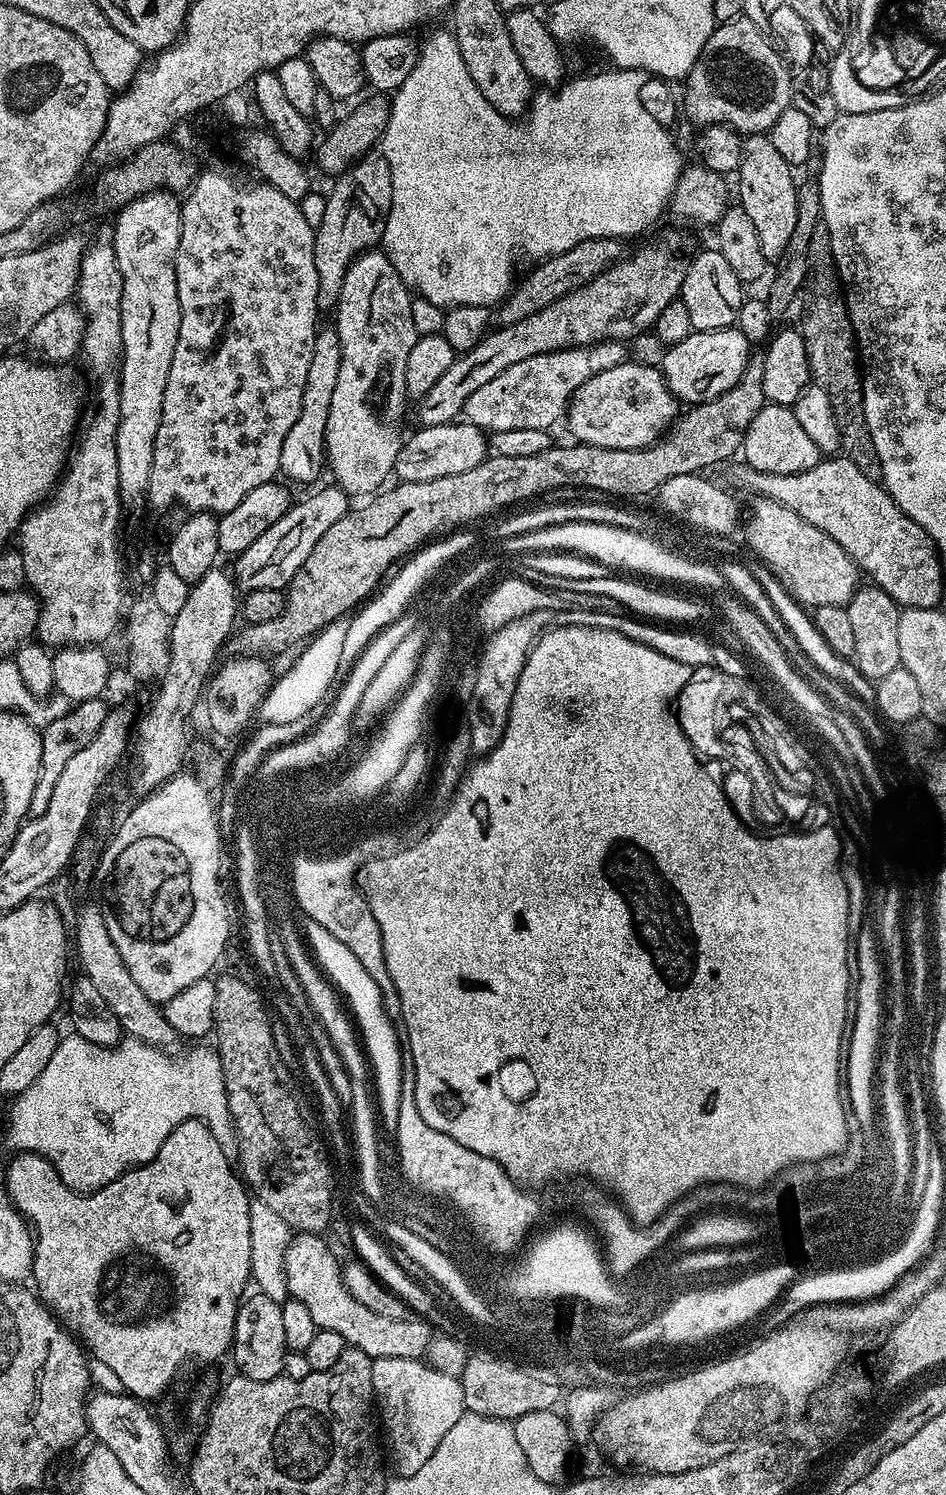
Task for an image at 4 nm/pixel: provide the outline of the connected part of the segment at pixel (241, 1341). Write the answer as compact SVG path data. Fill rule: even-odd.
M259 1290L253 1291L253 1296L250 1296L241 1299L240 1309L236 1311L230 1356L231 1359L236 1359L235 1371L239 1375L246 1378L254 1378L255 1380L272 1380L275 1376L284 1375L284 1359L289 1354L288 1347L286 1346L286 1333L284 1333L282 1323L282 1303L268 1298L266 1294Z

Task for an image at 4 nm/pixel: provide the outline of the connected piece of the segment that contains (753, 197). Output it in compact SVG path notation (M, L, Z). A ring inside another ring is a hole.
M752 134L745 139L744 157L738 173L740 179L738 204L746 210L746 215L754 222L758 242L762 245L762 254L766 254L770 262L779 261L787 253L788 243L794 234L794 221L798 219L796 201L798 180L792 177L792 172L793 165L788 164L786 158L782 158L782 154L778 154L771 135Z

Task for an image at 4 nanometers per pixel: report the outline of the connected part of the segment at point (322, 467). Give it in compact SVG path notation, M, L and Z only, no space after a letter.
M321 327L314 338L314 354L310 354L310 370L306 373L306 390L302 390L302 410L298 422L290 426L286 442L282 442L280 472L296 484L312 484L326 472L324 435L330 414L330 398L334 398L334 385L338 383L338 370L342 367L342 346L335 327Z

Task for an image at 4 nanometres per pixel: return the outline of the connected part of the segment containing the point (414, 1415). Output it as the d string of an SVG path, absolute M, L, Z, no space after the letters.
M423 1359L373 1360L372 1391L378 1405L378 1416L382 1421L383 1431L384 1428L388 1431L386 1448L390 1453L391 1471L393 1468L396 1476L418 1474L418 1470L422 1470L422 1466L430 1462L430 1454L438 1450L438 1442L442 1442L442 1438L450 1434L454 1422L458 1422L458 1418L466 1414L459 1379L440 1373Z

